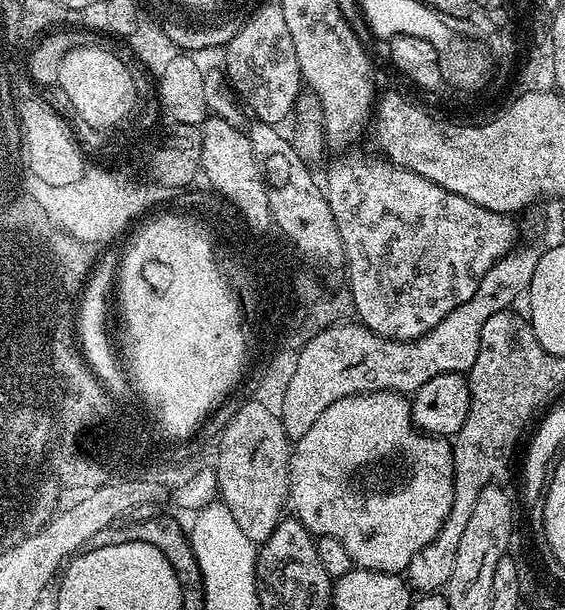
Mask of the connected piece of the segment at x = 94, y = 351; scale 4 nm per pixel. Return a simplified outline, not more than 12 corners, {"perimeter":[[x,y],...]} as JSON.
{"perimeter":[[110,250],[82,294],[76,332],[104,393],[134,400],[108,328],[109,281],[120,263]]}

